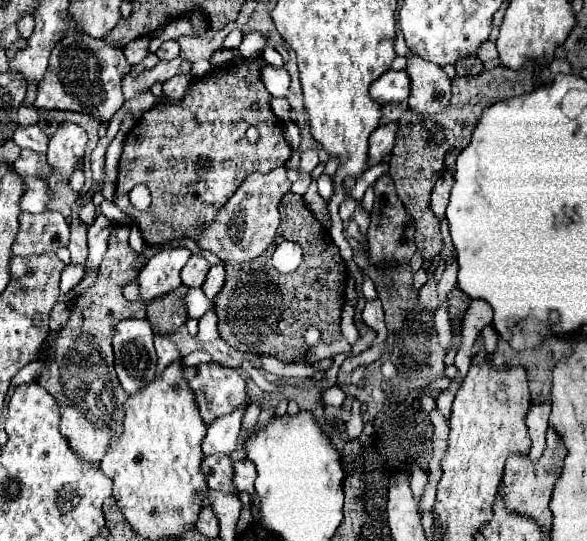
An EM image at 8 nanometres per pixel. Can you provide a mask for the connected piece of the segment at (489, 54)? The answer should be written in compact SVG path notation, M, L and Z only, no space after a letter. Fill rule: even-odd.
M484 41L484 43L480 45L480 49L478 49L476 57L480 57L484 63L486 63L486 61L492 61L492 59L496 59L496 57L498 57L496 45L494 45L492 41Z

